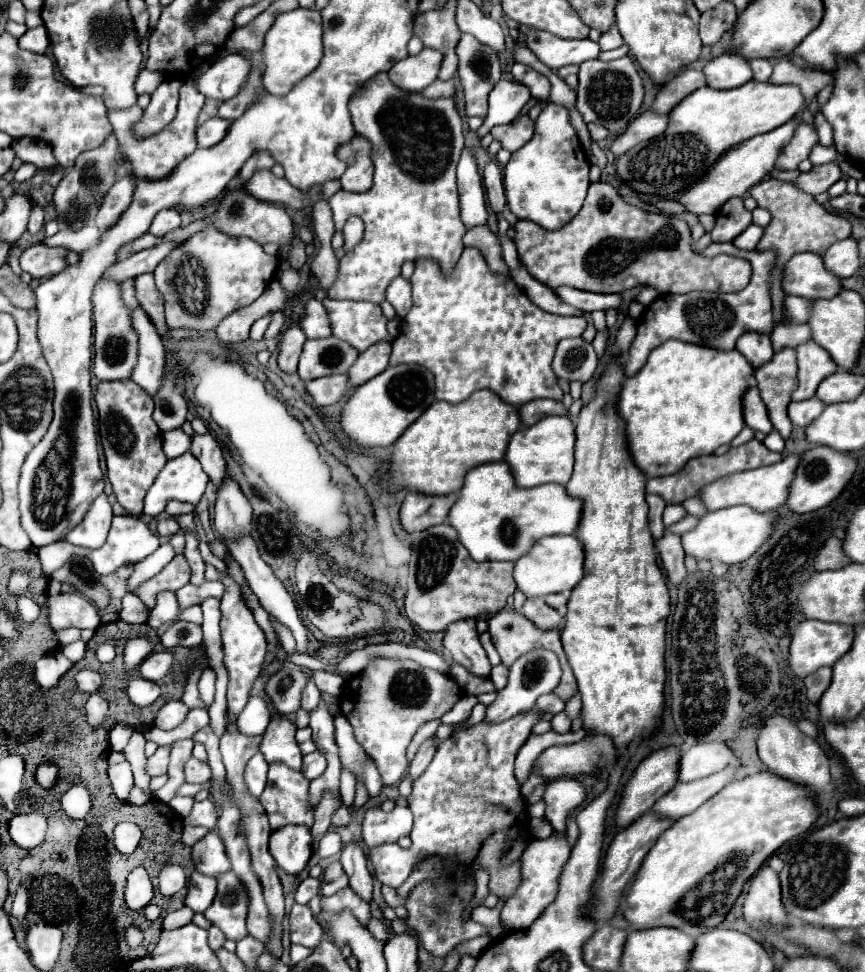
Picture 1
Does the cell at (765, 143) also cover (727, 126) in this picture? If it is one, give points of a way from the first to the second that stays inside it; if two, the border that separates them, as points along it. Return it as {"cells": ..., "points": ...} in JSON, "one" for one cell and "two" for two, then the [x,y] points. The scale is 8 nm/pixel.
{"cells":"two","points":[[714,164],[730,148],[739,146],[754,136],[767,134],[796,118]]}

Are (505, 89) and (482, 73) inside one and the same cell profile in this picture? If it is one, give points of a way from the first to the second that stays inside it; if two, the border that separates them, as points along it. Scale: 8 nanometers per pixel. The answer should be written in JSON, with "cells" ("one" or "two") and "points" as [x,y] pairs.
{"cells":"two","points":[[485,118],[489,110],[489,93],[494,89],[494,86],[501,79],[504,78]]}

